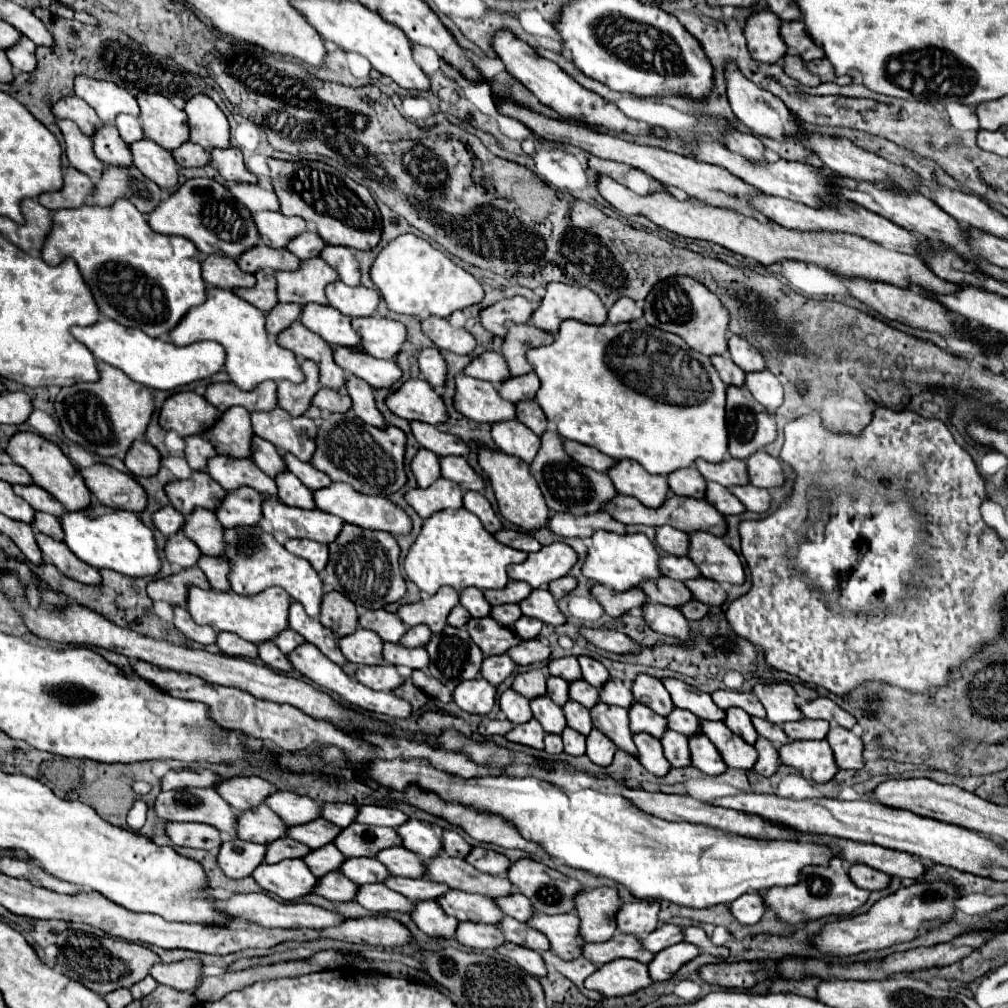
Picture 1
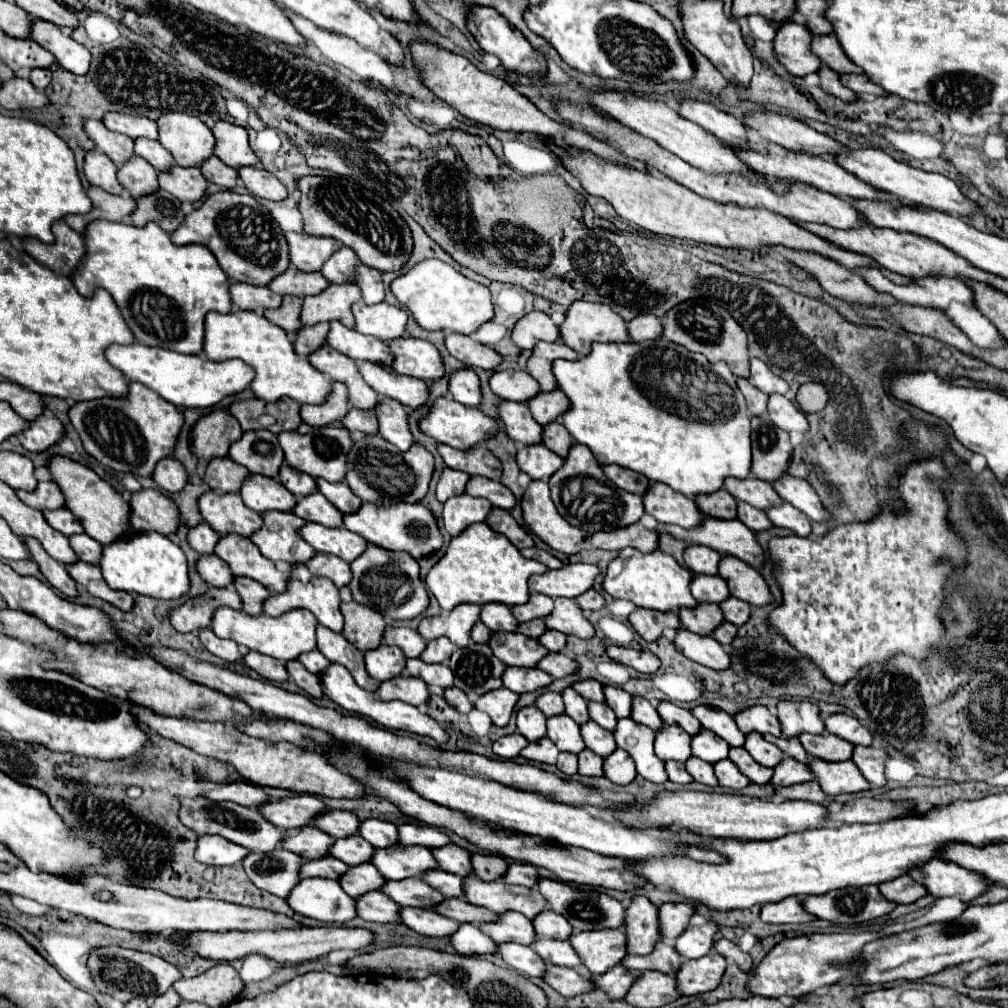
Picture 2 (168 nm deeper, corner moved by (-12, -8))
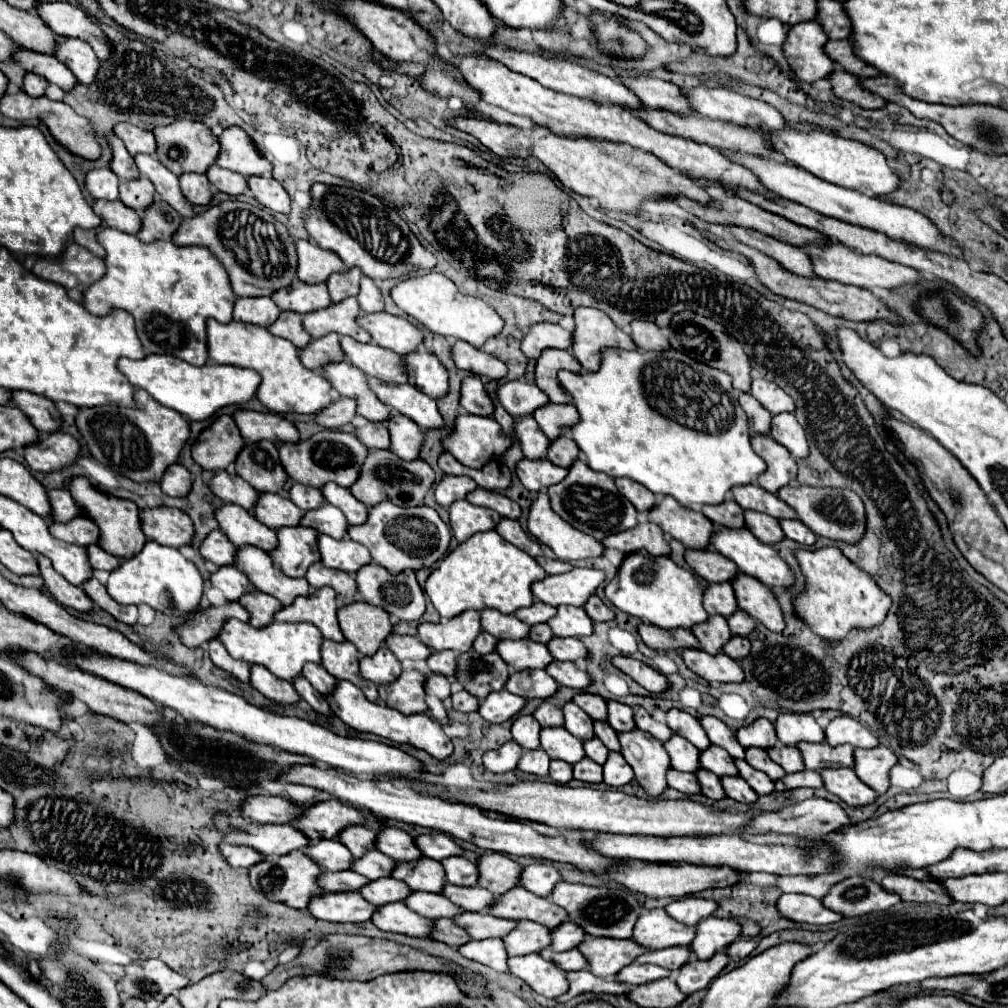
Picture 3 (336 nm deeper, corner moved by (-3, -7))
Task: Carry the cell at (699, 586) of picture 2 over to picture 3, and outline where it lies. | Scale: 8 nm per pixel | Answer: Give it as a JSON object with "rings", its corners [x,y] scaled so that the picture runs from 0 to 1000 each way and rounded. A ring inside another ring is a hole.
{"rings":[[[717,577],[717,579],[703,579],[699,583],[699,593],[697,593],[699,605],[703,611],[725,611],[731,605],[731,593],[727,587],[727,581]]]}

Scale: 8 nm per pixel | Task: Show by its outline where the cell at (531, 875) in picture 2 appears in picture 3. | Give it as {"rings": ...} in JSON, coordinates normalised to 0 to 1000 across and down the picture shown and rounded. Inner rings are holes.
{"rings":[[[529,857],[517,867],[517,879],[521,879],[525,885],[531,885],[533,889],[545,889],[545,885],[549,885],[551,877],[555,875],[557,867],[549,857]]]}

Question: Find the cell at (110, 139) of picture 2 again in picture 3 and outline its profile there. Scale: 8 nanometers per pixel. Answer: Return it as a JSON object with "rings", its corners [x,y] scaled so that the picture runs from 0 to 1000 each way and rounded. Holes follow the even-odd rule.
{"rings":[[[106,135],[106,141],[112,147],[112,161],[110,161],[110,169],[120,177],[120,179],[134,179],[138,177],[138,169],[134,167],[134,159],[132,155],[128,155],[124,143],[116,137],[116,135]]]}

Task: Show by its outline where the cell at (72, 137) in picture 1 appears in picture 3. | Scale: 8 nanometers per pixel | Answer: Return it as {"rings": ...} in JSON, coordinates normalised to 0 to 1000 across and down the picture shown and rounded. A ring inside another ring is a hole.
{"rings":[[[90,169],[86,173],[86,188],[94,198],[116,198],[118,196],[118,177],[108,169]]]}

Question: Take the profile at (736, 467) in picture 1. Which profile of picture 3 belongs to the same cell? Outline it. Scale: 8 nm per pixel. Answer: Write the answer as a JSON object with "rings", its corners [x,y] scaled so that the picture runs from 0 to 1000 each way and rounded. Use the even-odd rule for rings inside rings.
{"rings":[[[741,480],[741,482],[731,482],[725,486],[729,498],[737,504],[737,506],[749,506],[749,508],[757,508],[763,510],[767,514],[791,514],[791,508],[787,508],[785,502],[781,502],[777,496],[773,496],[771,490],[765,490],[761,486],[757,486],[751,480]]]}

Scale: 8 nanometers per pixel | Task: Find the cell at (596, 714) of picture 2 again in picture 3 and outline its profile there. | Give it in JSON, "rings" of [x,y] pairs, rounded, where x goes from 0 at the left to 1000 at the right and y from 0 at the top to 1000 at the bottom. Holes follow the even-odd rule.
{"rings":[[[588,716],[590,718],[590,730],[608,746],[616,746],[616,738],[612,734],[612,726],[602,716]]]}

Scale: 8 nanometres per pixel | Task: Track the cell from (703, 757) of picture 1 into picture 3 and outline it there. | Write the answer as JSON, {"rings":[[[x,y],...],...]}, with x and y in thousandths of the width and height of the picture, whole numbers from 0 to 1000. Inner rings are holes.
{"rings":[[[731,770],[731,772],[715,772],[715,778],[717,778],[721,790],[727,792],[727,794],[731,794],[731,796],[747,798],[747,796],[751,796],[751,792],[753,792],[753,790],[747,786],[747,782],[745,782],[739,774],[735,774],[733,770]]]}

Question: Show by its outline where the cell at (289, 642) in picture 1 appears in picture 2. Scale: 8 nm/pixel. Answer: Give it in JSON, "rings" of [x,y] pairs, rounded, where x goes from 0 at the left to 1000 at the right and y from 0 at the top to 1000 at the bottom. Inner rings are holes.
{"rings":[[[312,644],[312,646],[308,646],[308,648],[302,648],[300,652],[296,652],[296,656],[298,656],[308,668],[315,668],[315,664],[321,666],[321,664],[325,662],[325,656],[317,650],[315,644]]]}

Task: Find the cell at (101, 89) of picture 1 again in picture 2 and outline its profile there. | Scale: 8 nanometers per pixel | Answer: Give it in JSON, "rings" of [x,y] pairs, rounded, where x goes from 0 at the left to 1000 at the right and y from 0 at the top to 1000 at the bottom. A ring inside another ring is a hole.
{"rings":[[[105,112],[101,122],[117,132],[123,132],[131,138],[135,136],[147,136],[147,138],[155,138],[157,136],[157,128],[155,128],[155,120],[149,120],[147,116],[133,116],[131,112]]]}

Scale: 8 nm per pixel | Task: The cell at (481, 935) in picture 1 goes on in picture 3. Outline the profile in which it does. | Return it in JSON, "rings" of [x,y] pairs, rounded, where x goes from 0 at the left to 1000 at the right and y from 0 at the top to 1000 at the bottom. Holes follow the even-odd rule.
{"rings":[[[535,946],[505,950],[505,962],[541,990],[553,990],[564,982],[561,964],[553,956],[539,952]]]}

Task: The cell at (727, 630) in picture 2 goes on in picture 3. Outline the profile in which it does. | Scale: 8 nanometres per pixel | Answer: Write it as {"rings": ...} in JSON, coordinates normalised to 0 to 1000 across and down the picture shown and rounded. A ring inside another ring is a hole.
{"rings":[[[727,631],[721,639],[719,639],[719,649],[725,651],[727,655],[735,655],[739,651],[743,651],[743,643],[745,643],[745,637],[741,633],[735,633],[735,631]]]}

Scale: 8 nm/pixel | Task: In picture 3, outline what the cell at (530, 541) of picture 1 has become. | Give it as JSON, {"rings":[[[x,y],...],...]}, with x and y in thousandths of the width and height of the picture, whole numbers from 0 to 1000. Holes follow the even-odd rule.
{"rings":[[[537,552],[537,554],[533,554],[533,558],[539,562],[539,565],[543,567],[543,569],[561,569],[561,567],[564,567],[568,562],[564,560],[564,558],[557,558],[557,556],[547,556],[547,554],[541,554],[541,552]]]}

